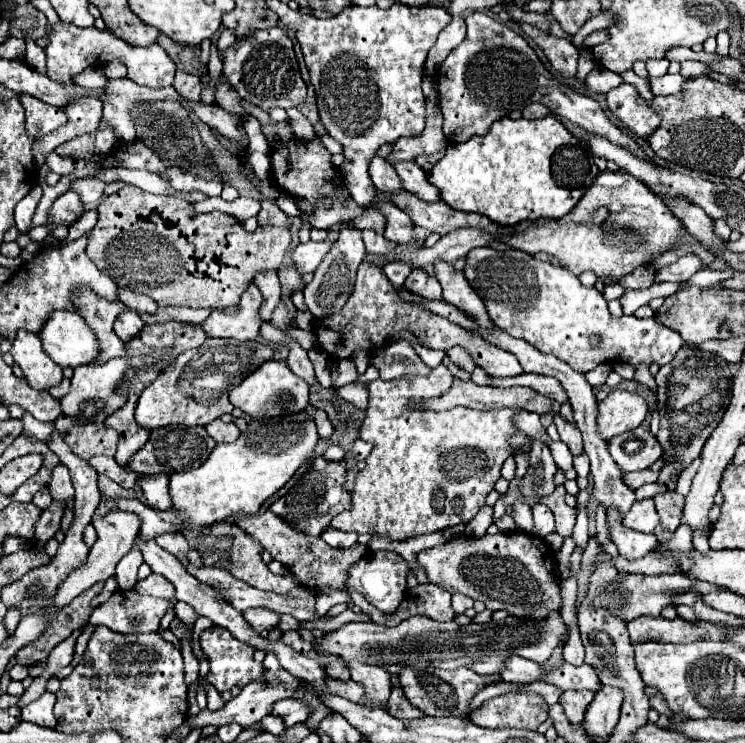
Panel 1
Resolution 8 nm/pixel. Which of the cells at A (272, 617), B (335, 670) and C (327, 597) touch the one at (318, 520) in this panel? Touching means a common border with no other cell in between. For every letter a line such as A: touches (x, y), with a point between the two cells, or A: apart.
A: apart
B: apart
C: apart

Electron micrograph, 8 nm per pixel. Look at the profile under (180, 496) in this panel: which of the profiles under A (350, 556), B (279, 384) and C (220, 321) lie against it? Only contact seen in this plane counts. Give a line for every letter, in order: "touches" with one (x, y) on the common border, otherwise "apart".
A: touches (244, 514)
B: touches (278, 415)
C: apart

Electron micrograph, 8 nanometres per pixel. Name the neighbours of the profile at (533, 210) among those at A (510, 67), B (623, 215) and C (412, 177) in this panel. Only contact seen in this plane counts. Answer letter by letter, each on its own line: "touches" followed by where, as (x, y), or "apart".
A: touches (478, 135)
B: touches (571, 210)
C: touches (434, 186)

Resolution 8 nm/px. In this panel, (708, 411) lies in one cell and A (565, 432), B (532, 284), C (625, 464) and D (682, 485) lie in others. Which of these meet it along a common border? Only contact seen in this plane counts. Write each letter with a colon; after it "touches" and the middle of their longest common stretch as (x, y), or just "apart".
A: apart
B: touches (673, 356)
C: touches (660, 446)
D: touches (689, 465)

